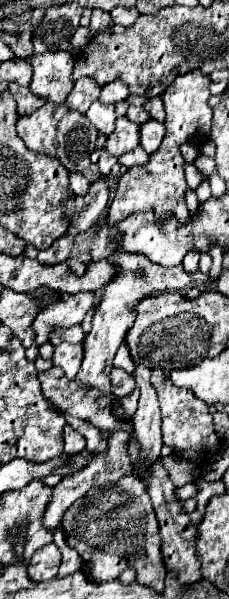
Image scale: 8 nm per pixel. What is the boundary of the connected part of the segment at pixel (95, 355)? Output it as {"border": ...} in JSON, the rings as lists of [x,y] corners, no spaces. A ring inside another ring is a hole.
{"border":[[[120,245],[116,247],[116,251],[110,257],[106,257],[106,261],[114,265],[116,275],[102,289],[100,303],[94,309],[92,329],[84,337],[84,359],[82,359],[80,371],[76,375],[76,383],[80,387],[98,389],[102,397],[110,395],[112,385],[108,383],[108,371],[112,369],[112,359],[116,355],[116,349],[120,347],[120,343],[126,337],[126,331],[132,327],[132,323],[136,319],[134,307],[138,305],[138,301],[142,301],[148,295],[158,295],[158,293],[166,293],[166,291],[182,291],[182,289],[186,289],[186,285],[192,279],[192,273],[186,273],[182,265],[176,265],[176,267],[152,265],[146,255],[128,253]]]}

